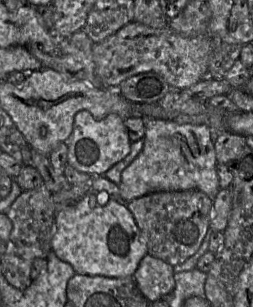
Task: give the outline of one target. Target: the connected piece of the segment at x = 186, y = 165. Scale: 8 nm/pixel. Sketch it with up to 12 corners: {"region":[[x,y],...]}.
{"region":[[145,120],[120,201],[221,189],[207,124]]}

